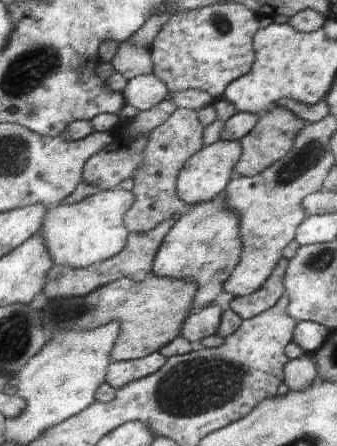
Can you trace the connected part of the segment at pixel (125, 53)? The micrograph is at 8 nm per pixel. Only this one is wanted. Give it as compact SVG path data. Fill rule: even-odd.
M130 41L119 42L118 51L110 63L127 80L154 72L151 48L136 46Z

